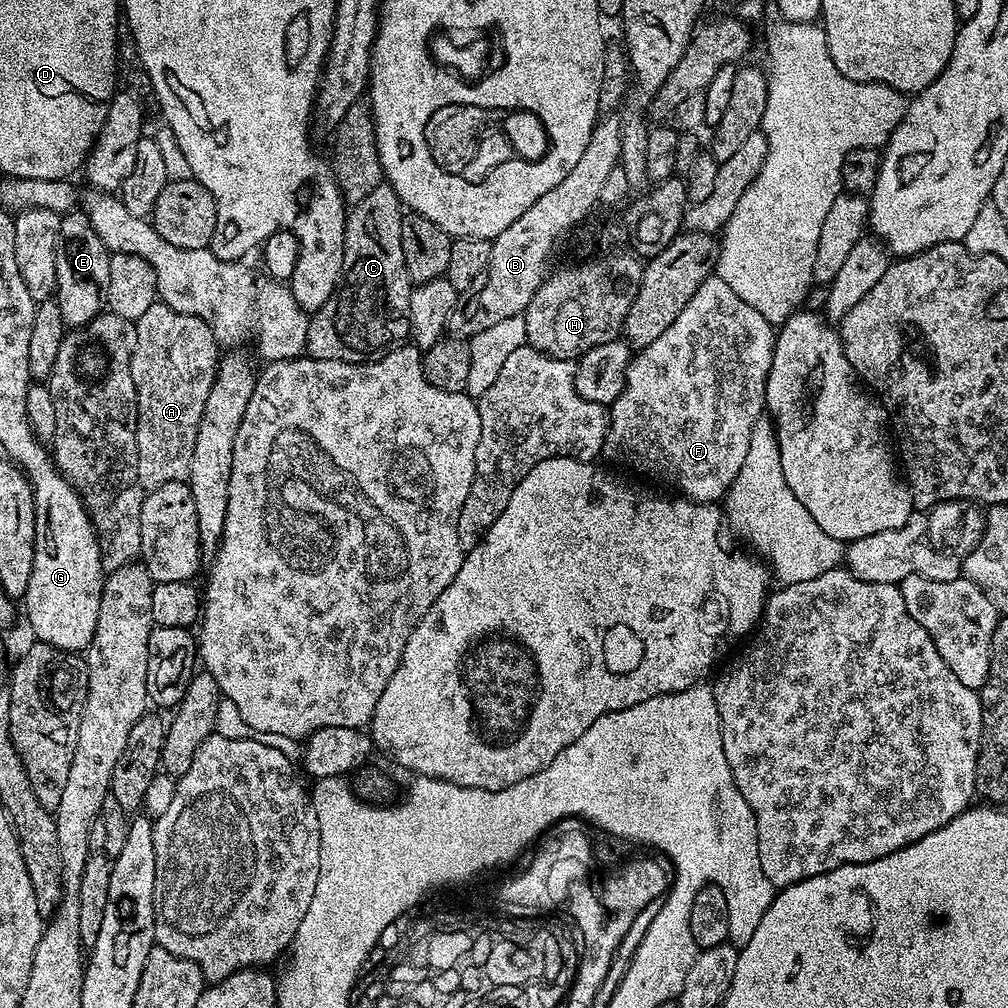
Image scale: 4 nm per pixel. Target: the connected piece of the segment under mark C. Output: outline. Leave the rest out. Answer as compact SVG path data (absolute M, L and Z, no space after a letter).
M387 182L370 190L362 202L351 205L344 222L344 271L340 283L327 302L311 313L308 321L306 352L311 359L367 364L369 360L379 360L409 339L410 298L414 285L408 276L402 250L403 217L398 194Z

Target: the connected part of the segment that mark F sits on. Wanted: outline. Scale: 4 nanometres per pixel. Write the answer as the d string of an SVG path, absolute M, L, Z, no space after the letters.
M715 274L706 278L698 290L694 290L694 298L686 302L682 314L670 322L670 326L650 346L639 349L628 361L626 370L626 382L622 394L610 406L608 417L608 433L605 436L603 459L613 460L616 464L621 464L624 468L629 468L632 472L637 472L640 476L653 476L656 480L661 480L664 484L669 484L672 488L677 488L679 495L685 500L693 500L695 504L716 504L723 501L728 494L728 487L738 478L738 470L742 470L742 462L746 458L746 450L750 450L750 434L754 430L756 423L762 419L766 412L764 395L766 394L766 382L770 374L770 362L772 361L772 346L774 343L774 325L754 306L742 302L734 290L722 278Z

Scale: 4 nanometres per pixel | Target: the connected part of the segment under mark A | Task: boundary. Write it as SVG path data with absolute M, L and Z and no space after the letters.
M159 302L152 304L142 318L134 321L136 345L132 355L132 377L136 387L136 441L138 442L138 482L146 490L166 482L187 481L190 462L194 462L194 442L198 438L198 422L206 410L210 386L216 381L216 366L222 355L210 326L202 318L178 314Z

